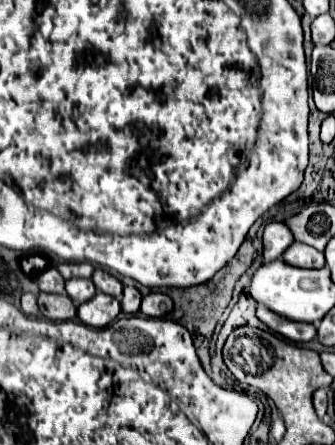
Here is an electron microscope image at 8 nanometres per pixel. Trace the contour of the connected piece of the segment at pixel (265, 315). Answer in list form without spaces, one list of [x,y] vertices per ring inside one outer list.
[[[258,305],[256,309],[256,317],[268,325],[272,331],[280,333],[282,337],[294,341],[294,343],[308,343],[316,337],[316,327],[312,323],[298,323],[298,321],[290,321],[286,317],[276,315],[274,311],[270,311],[264,305]]]

